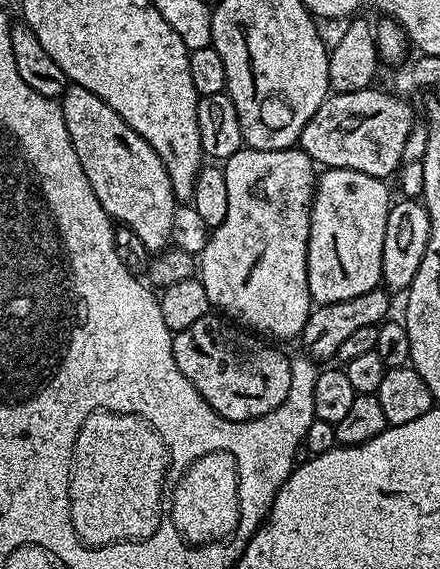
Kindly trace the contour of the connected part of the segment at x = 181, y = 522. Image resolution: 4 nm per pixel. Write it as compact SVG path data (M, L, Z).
M217 446L217 451L199 456L188 469L189 478L183 479L174 488L173 495L171 495L171 490L167 498L167 516L161 517L155 523L155 528L157 530L173 530L173 534L177 534L177 538L181 538L181 546L185 546L185 550L205 550L205 546L225 546L225 542L233 542L233 538L237 538L237 526L241 526L241 458L237 458L237 454L233 454L233 450L221 450L221 446Z

